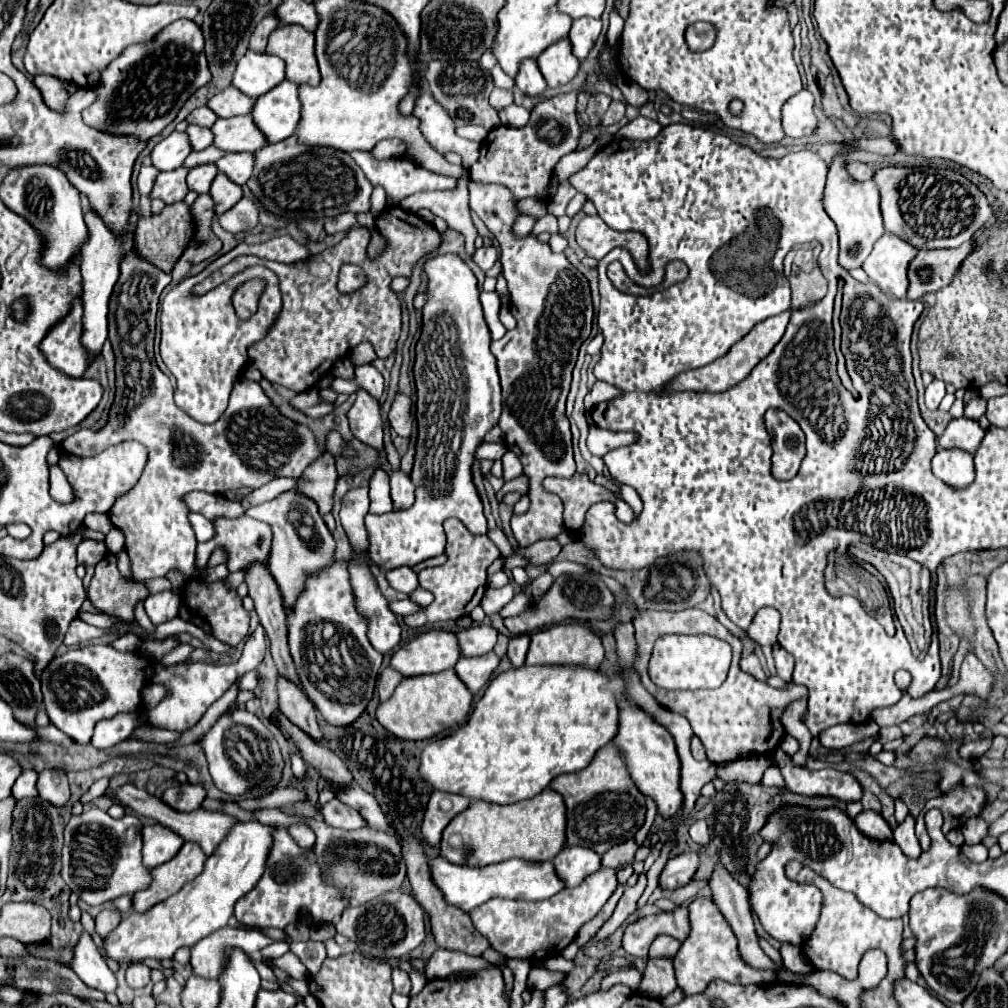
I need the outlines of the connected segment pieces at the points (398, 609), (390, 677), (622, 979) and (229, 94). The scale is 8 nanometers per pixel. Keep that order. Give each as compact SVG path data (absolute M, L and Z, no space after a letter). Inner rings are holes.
M405 598L405 600L393 600L393 602L389 602L389 608L391 608L391 612L397 614L397 616L407 616L407 614L413 614L413 612L421 610L421 608L419 608L417 604L413 604L409 598Z
M387 666L383 672L381 672L381 676L379 676L379 680L377 680L377 694L379 694L379 698L381 698L381 702L385 702L391 694L393 694L393 690L397 688L397 684L403 680L403 676L397 672L397 670L393 670L391 666Z
M623 968L606 976L600 985L602 991L606 991L615 984L625 984L633 991L638 991L641 982L642 974L633 968Z
M233 86L225 88L217 96L213 96L207 106L220 118L251 114L255 100L251 96L245 96L243 92L237 92Z

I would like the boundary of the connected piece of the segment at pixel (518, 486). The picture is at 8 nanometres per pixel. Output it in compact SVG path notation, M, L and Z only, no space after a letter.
M521 475L511 481L505 482L503 487L496 493L499 502L502 502L504 495L511 491L518 491L521 494L527 494L529 489L529 479L526 475Z

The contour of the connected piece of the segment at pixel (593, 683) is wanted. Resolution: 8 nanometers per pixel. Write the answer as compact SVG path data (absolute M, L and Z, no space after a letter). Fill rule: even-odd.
M525 664L501 672L489 682L483 698L475 704L471 718L463 726L425 746L421 776L437 790L493 804L513 804L537 796L555 776L587 768L595 752L615 738L619 708L607 682L605 674L591 668L529 668Z

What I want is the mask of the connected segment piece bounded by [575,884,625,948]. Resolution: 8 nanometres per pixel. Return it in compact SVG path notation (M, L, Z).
M617 884L617 892L607 900L607 904L605 904L605 908L601 908L601 912L593 918L593 920L589 920L587 924L583 924L583 928L579 930L579 934L577 934L577 938L575 938L575 944L581 948L581 946L585 946L593 936L595 936L595 932L603 926L603 922L607 922L609 920L609 916L613 914L613 910L615 910L615 904L617 904L617 900L619 900L619 896L625 892L625 886L623 884Z

